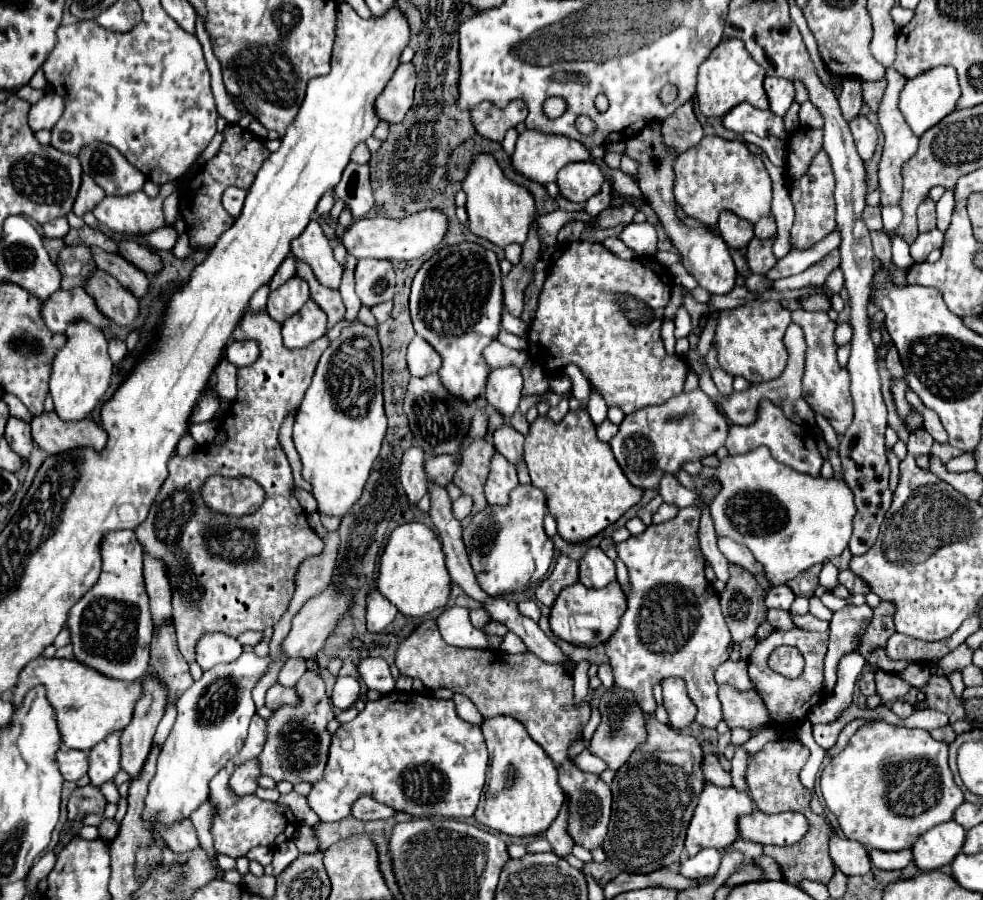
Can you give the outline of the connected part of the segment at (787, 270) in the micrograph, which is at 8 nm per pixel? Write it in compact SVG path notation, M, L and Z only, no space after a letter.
M834 229L822 241L818 241L816 245L812 245L810 249L790 251L784 259L778 261L778 265L774 265L774 271L766 273L766 277L772 279L772 281L776 281L780 277L790 277L790 275L802 273L810 265L814 265L816 261L820 261L824 255L828 255L832 249L836 249L838 245L840 245L840 229Z

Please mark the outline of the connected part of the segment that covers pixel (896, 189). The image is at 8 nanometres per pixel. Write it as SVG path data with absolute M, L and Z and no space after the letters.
M886 69L886 79L888 79L888 89L884 93L884 99L880 103L878 109L878 119L880 119L880 127L884 131L884 147L882 147L882 161L880 161L880 187L882 187L882 205L898 205L900 195L902 195L902 165L916 153L918 149L918 137L912 133L912 129L908 129L908 123L904 121L900 109L898 109L898 95L900 95L900 87L904 87L904 77L900 77L896 73L896 69Z

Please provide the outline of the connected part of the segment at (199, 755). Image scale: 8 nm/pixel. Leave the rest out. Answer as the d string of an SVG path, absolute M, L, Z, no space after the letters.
M242 653L234 663L216 665L204 671L202 679L194 681L194 685L178 699L176 723L162 745L158 769L148 785L144 801L142 819L152 825L152 841L148 845L140 845L136 851L134 867L138 879L164 867L162 847L156 843L162 839L158 827L172 827L174 823L190 819L190 815L208 799L210 779L240 751L240 747L244 747L250 719L256 713L250 691L270 661L270 655L262 659L254 653Z

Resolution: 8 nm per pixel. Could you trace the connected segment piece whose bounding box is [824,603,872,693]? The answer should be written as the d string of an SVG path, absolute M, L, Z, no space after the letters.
M846 605L842 611L834 613L830 621L830 643L826 653L826 675L824 675L824 689L832 693L836 679L838 679L838 663L844 655L856 653L860 647L860 635L872 621L872 609L868 605Z

